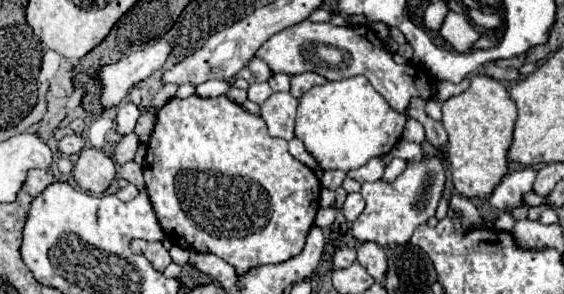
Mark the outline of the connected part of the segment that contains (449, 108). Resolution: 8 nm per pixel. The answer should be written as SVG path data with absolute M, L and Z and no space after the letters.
M474 74L468 90L448 98L442 104L442 124L448 132L448 162L458 194L466 198L490 196L494 186L508 170L506 152L512 144L516 122L516 104L510 100L506 86L486 74Z

